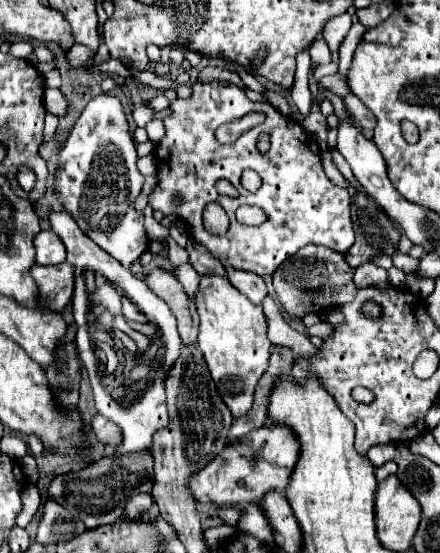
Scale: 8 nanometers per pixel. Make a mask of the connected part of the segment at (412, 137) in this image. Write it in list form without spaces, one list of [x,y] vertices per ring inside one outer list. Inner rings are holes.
[[[408,120],[401,122],[403,137],[410,144],[415,144],[419,139],[419,131],[416,125]]]

